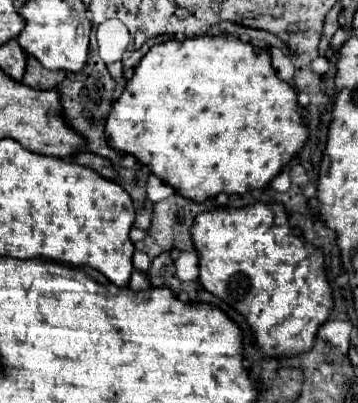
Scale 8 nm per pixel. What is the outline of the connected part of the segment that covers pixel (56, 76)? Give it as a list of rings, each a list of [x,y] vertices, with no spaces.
[[[27,55],[23,85],[39,89],[39,91],[47,91],[47,89],[55,89],[63,79],[65,79],[65,71],[43,69],[43,65],[39,65],[39,61],[35,61],[35,57]]]

